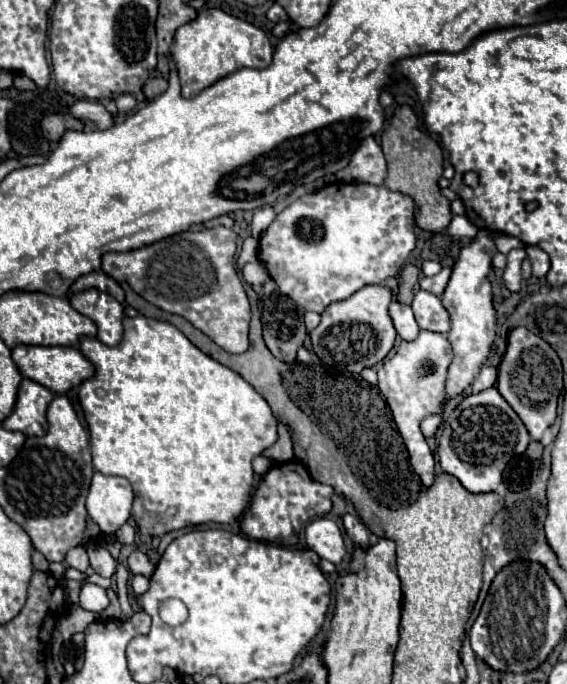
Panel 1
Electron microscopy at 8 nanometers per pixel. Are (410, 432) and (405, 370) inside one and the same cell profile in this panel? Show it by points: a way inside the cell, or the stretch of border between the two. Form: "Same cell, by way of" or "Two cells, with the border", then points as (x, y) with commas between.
Same cell, by way of (414, 402)

